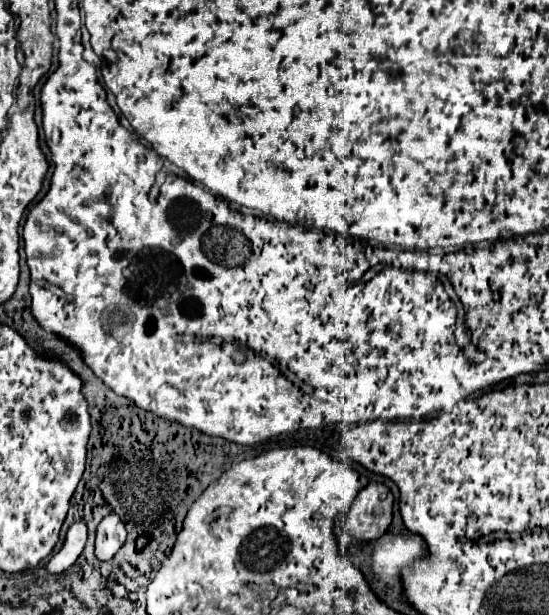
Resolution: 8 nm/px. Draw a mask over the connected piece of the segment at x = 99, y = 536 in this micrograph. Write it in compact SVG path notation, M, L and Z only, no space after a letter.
M108 514L96 532L96 558L110 560L126 540L126 530L122 520L116 514Z

